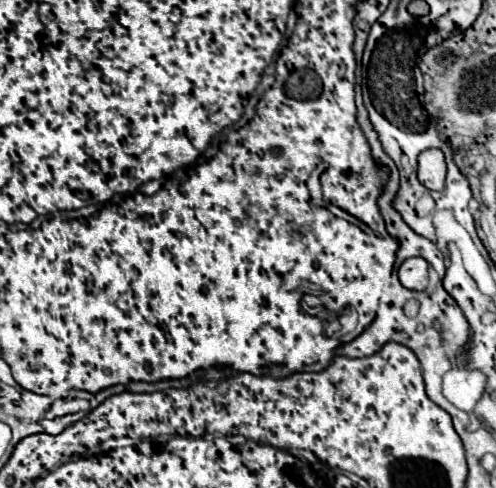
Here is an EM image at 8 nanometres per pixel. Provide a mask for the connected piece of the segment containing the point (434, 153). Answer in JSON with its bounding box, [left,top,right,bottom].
[418,149,446,191]

